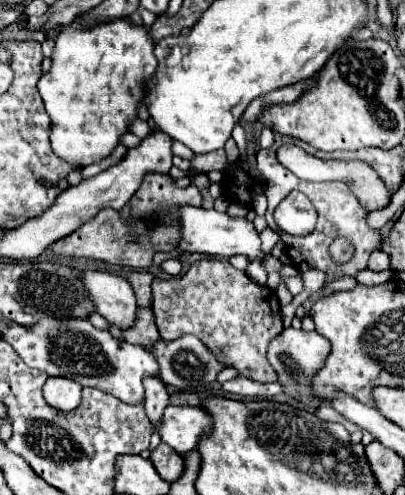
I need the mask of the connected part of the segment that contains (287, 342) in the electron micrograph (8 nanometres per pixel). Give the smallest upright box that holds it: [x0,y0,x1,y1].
[267,326,331,408]

